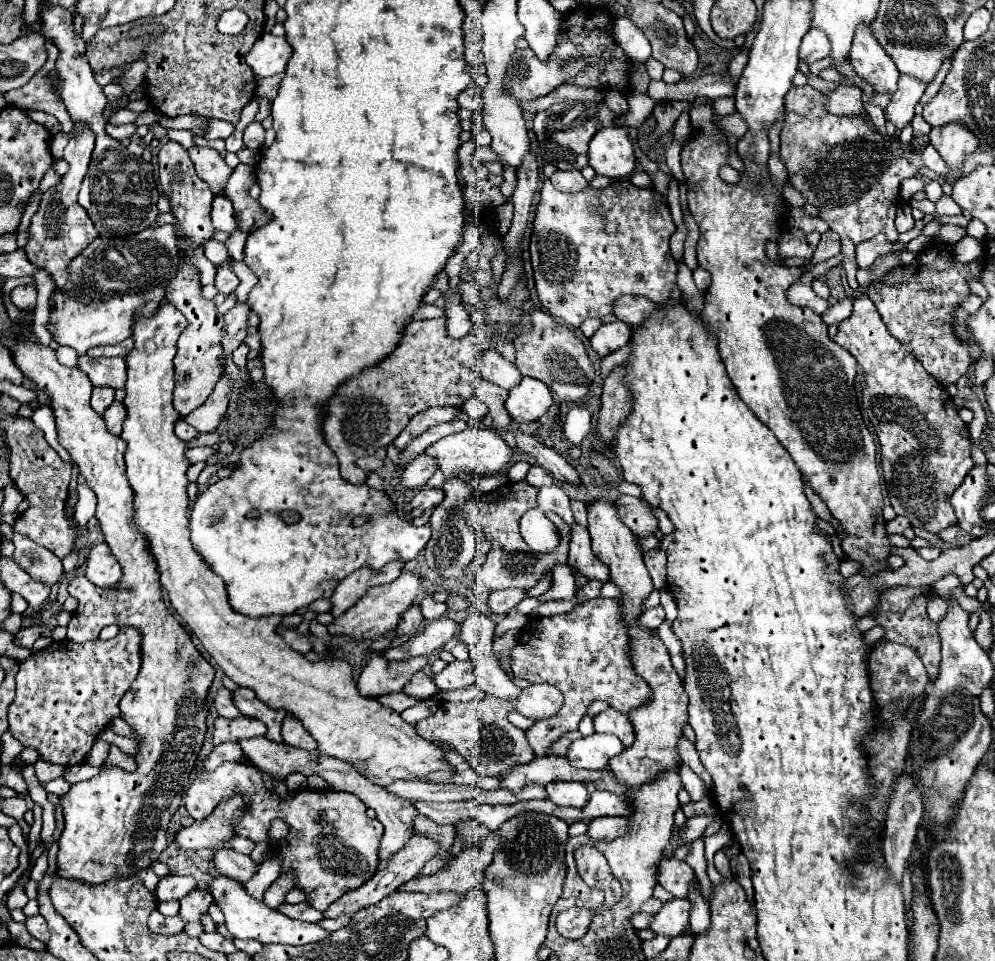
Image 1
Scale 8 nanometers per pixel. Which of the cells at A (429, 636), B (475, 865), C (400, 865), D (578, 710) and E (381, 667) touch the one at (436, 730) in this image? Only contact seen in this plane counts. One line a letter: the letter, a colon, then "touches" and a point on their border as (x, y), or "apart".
A: apart
B: apart
C: apart
D: touches (529, 745)
E: apart

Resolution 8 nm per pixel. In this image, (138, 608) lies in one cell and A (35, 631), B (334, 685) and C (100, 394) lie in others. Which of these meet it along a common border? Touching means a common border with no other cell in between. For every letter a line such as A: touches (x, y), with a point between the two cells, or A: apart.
A: apart
B: touches (134, 518)
C: touches (91, 405)

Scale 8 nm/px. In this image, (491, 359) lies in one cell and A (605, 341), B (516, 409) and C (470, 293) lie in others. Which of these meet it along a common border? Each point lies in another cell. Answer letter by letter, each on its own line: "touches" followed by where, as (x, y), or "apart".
A: apart
B: touches (515, 385)
C: apart

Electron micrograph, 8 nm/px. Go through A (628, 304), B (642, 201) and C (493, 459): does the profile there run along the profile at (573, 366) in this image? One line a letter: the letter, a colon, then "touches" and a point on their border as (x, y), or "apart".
A: apart
B: touches (557, 319)
C: apart

